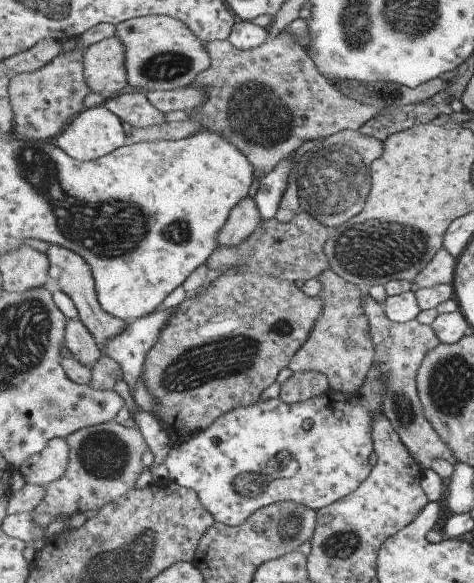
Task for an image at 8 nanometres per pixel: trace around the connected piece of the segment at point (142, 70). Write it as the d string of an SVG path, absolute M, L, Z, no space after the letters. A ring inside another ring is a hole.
M143 16L121 22L115 36L127 46L128 83L139 91L170 92L191 86L212 64L207 45L185 22L171 16Z

